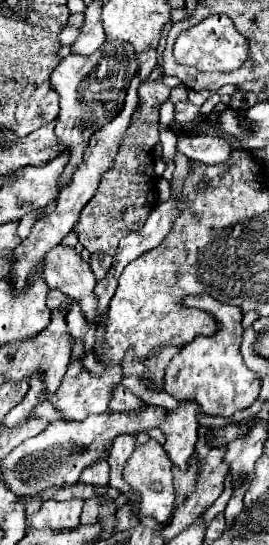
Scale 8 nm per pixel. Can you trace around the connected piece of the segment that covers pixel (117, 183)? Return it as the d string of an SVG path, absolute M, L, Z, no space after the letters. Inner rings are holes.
M162 79L140 83L140 89L138 89L140 105L134 111L132 121L122 137L116 161L102 175L96 195L88 201L73 227L79 243L90 253L116 255L116 249L118 249L116 241L120 241L132 231L140 231L148 215L152 213L152 207L156 205L156 173L154 173L152 149L158 143L158 111L160 111L160 105L168 99L168 95L170 95L170 89L162 83ZM146 181L148 181L148 191L146 191Z

